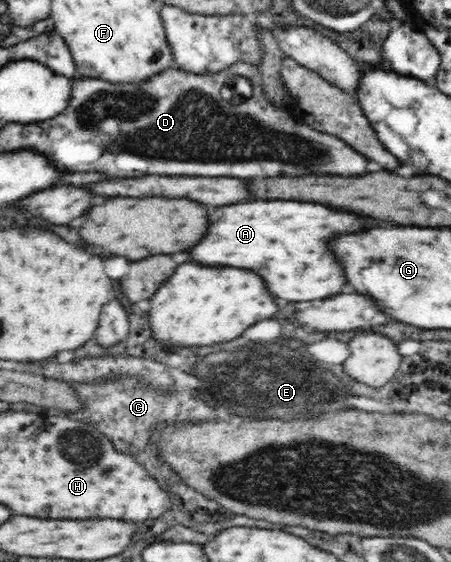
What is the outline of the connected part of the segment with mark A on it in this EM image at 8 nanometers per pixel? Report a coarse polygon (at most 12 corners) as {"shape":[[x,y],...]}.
{"shape":[[302,201],[216,207],[186,255],[286,301],[338,293],[326,235],[356,215]]}

